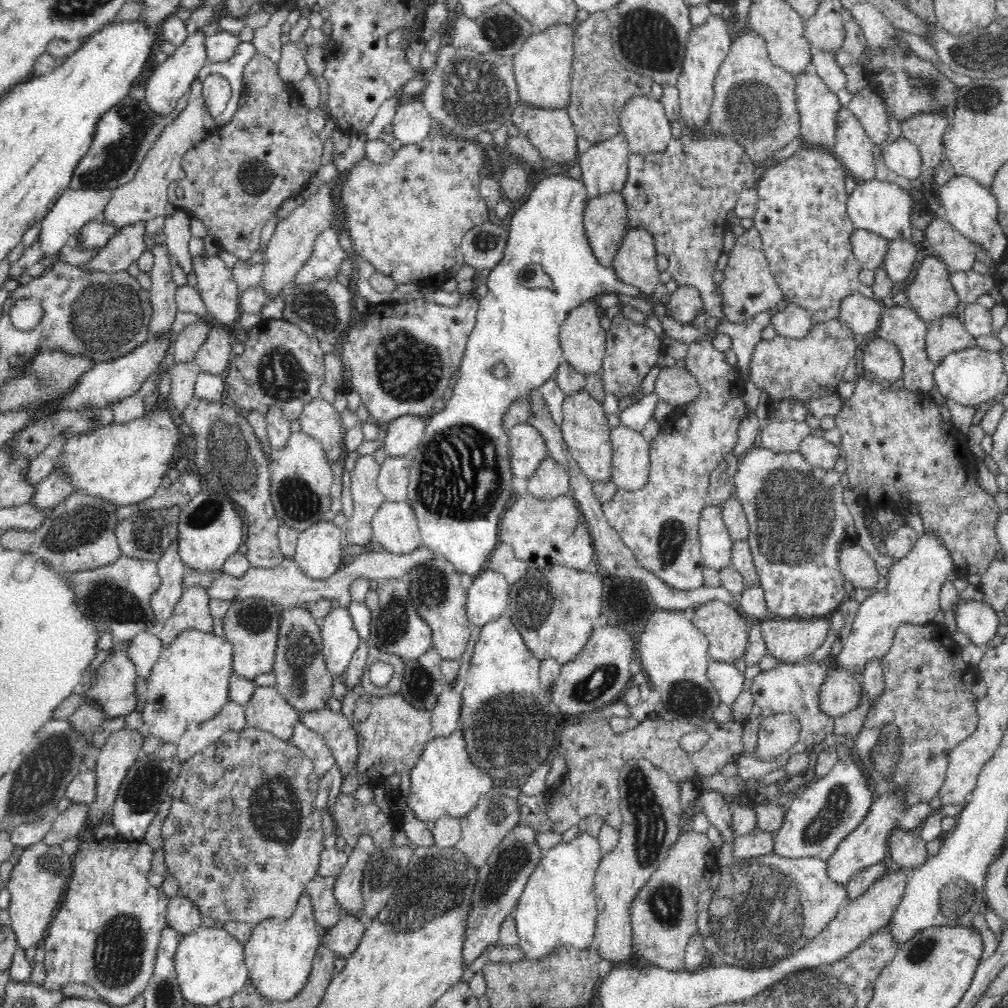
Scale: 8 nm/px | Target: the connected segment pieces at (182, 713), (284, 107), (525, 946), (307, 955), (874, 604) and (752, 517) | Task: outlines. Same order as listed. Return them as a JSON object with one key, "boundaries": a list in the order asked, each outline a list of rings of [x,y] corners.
{"boundaries":[[[[185,629],[164,650],[146,678],[146,703],[139,715],[144,730],[158,738],[160,746],[174,743],[180,748],[180,738],[200,734],[202,722],[210,728],[214,715],[229,701],[232,657],[228,639],[199,629]]],[[[256,54],[245,64],[242,87],[246,90],[244,104],[232,121],[212,128],[208,136],[183,154],[180,161],[183,176],[169,184],[170,201],[180,210],[200,220],[222,250],[248,261],[260,247],[260,233],[284,200],[294,197],[316,175],[324,153],[321,141],[308,127],[308,111],[297,97],[295,86],[284,84],[278,77],[277,63],[266,55]]],[[[580,830],[574,840],[548,848],[536,862],[514,909],[518,947],[526,956],[541,957],[558,945],[572,945],[579,949],[594,946],[597,917],[595,872],[601,855],[598,840]]],[[[308,891],[300,895],[296,908],[287,919],[268,917],[253,925],[244,944],[245,963],[249,980],[262,995],[270,999],[292,998],[306,982],[316,947],[320,944],[321,930],[314,916],[314,905]]],[[[925,530],[916,539],[910,552],[900,560],[895,560],[887,571],[888,576],[859,605],[851,632],[846,640],[841,640],[842,650],[833,658],[836,666],[848,669],[858,677],[867,660],[874,657],[880,660],[887,653],[900,624],[925,625],[936,617],[940,609],[941,589],[948,580],[952,580],[956,567],[943,537],[938,532]]],[[[752,446],[747,451],[744,451],[739,455],[739,468],[735,472],[734,496],[738,498],[740,508],[744,509],[749,524],[749,533],[746,539],[749,542],[749,549],[753,557],[756,573],[759,574],[758,585],[764,590],[767,612],[771,617],[802,620],[813,619],[814,617],[825,618],[836,609],[839,609],[840,606],[851,597],[845,590],[846,578],[840,575],[840,569],[838,569],[838,554],[837,556],[832,554],[834,550],[838,550],[838,546],[842,545],[836,544],[836,542],[832,542],[832,540],[828,538],[828,536],[830,536],[832,512],[836,512],[836,510],[842,506],[842,500],[840,500],[840,504],[838,504],[836,496],[832,494],[832,488],[830,488],[830,486],[824,486],[820,478],[814,478],[814,474],[808,471],[808,464],[804,462],[804,458],[799,450],[794,452],[776,452],[764,446],[757,448]]]]}

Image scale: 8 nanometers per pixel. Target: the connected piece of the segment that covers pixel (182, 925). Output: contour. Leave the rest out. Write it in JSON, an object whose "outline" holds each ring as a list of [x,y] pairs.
{"outline":[[[179,895],[168,901],[167,924],[182,935],[190,934],[202,926],[202,916],[189,898]]]}

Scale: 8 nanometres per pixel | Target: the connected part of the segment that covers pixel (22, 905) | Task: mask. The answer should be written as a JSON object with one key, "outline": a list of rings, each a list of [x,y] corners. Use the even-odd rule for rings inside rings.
{"outline":[[[38,841],[24,847],[18,864],[13,867],[8,881],[3,884],[10,893],[7,911],[18,947],[26,950],[42,943],[47,926],[65,890],[65,884],[73,871],[71,857],[62,851],[60,845],[48,845]]]}

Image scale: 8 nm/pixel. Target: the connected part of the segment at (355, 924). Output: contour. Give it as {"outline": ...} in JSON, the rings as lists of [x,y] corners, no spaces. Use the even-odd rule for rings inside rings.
{"outline":[[[346,911],[336,924],[323,931],[322,942],[326,947],[331,948],[336,956],[347,959],[349,954],[358,946],[365,927],[361,917]]]}

